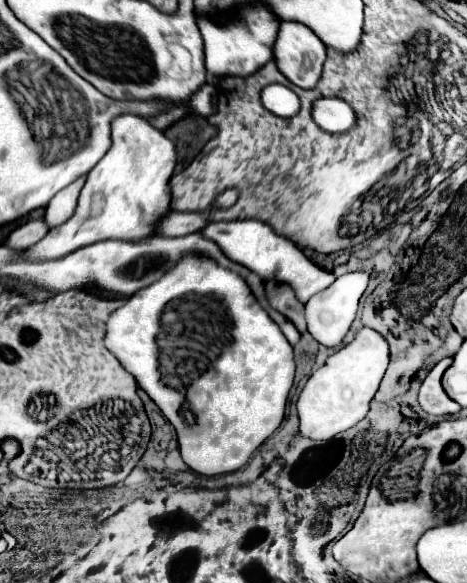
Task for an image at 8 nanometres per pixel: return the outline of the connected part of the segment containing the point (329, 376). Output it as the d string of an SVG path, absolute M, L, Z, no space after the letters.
M361 328L357 336L335 354L327 358L327 362L313 370L307 378L299 398L299 434L309 440L331 440L339 432L349 430L359 420L363 420L369 412L371 398L375 396L379 382L389 366L389 344L387 340L371 328Z

